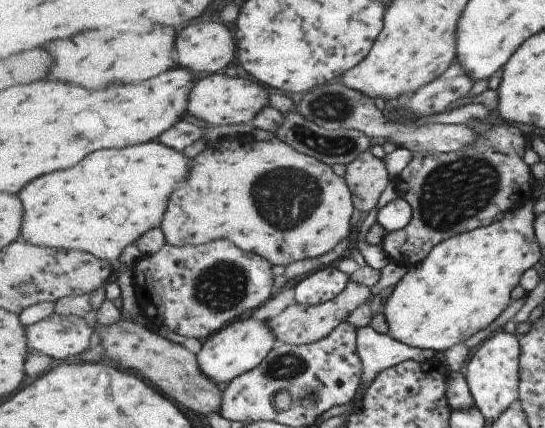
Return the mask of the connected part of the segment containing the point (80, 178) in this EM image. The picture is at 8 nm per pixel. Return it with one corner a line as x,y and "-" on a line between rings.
154,140
127,148
110,148
87,155
79,165
43,175
18,194
24,208
25,217
21,228
21,239
35,246
48,246
56,249
83,251
108,262
116,272
116,283
121,287
123,308
122,317
132,320
135,315
144,317
136,291
133,266
121,261
123,251
136,243
147,231
162,225
170,196
190,173
191,159
178,150
166,147

